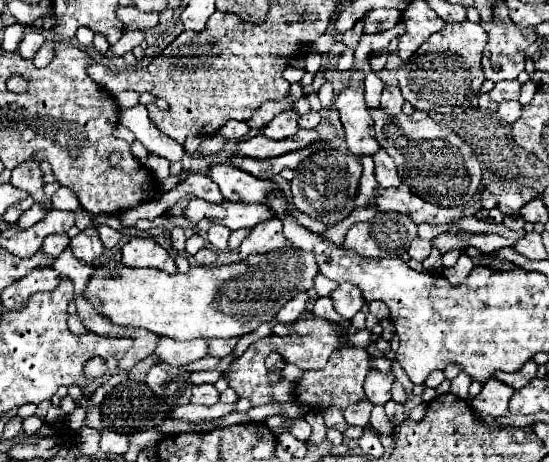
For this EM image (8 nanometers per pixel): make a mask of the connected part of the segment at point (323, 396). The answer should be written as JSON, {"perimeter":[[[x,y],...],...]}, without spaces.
{"perimeter":[[[339,348],[331,354],[323,370],[307,370],[303,374],[303,378],[295,386],[295,400],[301,406],[315,412],[329,406],[337,406],[345,410],[347,406],[353,406],[359,400],[365,400],[363,380],[367,372],[369,372],[369,354],[363,348]]]}

